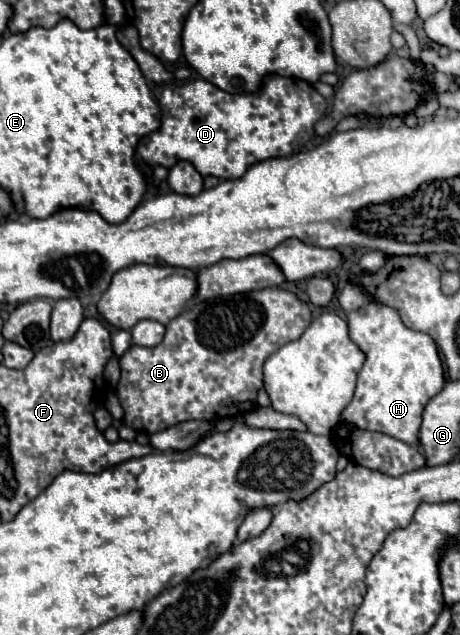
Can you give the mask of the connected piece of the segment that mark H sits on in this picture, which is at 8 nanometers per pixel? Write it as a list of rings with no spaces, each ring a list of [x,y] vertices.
[[[376,301],[348,313],[348,335],[364,351],[366,361],[358,373],[354,397],[342,411],[342,421],[418,445],[422,409],[444,387],[436,343],[426,333],[408,329],[394,309]]]

